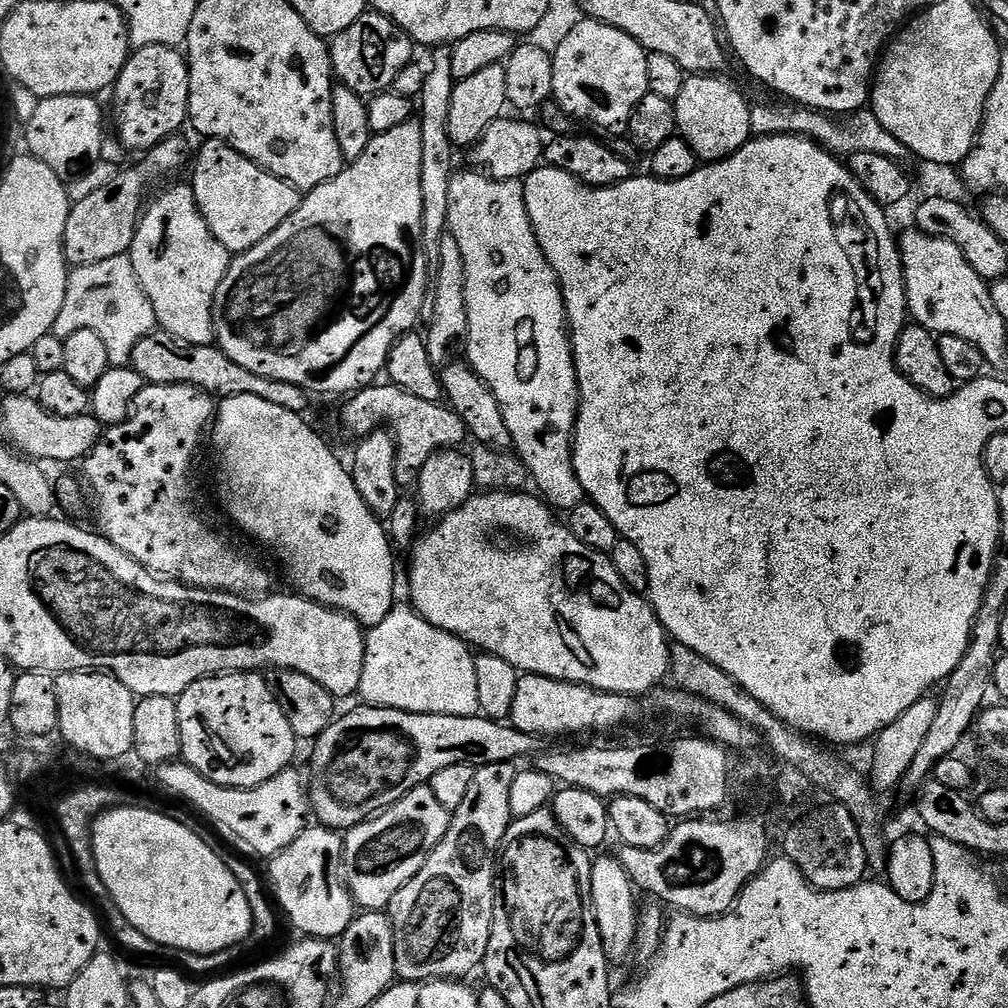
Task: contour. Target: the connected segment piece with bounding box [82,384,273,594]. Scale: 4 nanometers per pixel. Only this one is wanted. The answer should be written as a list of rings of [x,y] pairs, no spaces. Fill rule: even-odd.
[[[148,384],[141,392],[135,396],[136,413],[129,420],[124,420],[121,424],[116,424],[112,429],[105,431],[100,437],[100,442],[94,446],[94,450],[85,456],[82,461],[84,476],[82,484],[90,497],[90,504],[96,507],[96,520],[100,535],[105,536],[122,554],[134,558],[142,567],[155,572],[157,576],[166,580],[178,580],[182,584],[189,584],[192,588],[209,588],[215,592],[238,592],[241,594],[268,594],[273,591],[272,576],[247,552],[244,548],[239,548],[230,537],[224,532],[219,532],[216,528],[211,528],[202,517],[196,513],[196,508],[192,505],[192,463],[196,460],[196,451],[200,448],[200,443],[205,443],[206,433],[214,423],[217,405],[213,397],[203,392],[200,388],[195,388],[189,384]]]

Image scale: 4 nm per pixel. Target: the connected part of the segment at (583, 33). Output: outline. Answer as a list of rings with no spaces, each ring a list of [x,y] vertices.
[[[580,18],[580,21],[565,34],[560,40],[560,45],[554,48],[552,52],[552,65],[554,66],[554,86],[552,87],[552,95],[555,103],[560,103],[560,108],[568,116],[573,116],[576,120],[589,120],[592,124],[597,124],[600,128],[616,128],[627,125],[628,120],[632,117],[634,106],[638,106],[638,102],[642,102],[642,98],[649,91],[646,82],[646,58],[648,53],[645,52],[643,46],[634,38],[630,38],[630,34],[626,34],[622,30],[618,30],[609,24],[603,24],[600,20],[591,18]]]

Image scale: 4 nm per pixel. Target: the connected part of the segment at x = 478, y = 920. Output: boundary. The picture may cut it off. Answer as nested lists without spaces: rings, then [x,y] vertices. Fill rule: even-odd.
[[[515,763],[510,764],[482,764],[477,767],[474,774],[474,782],[470,782],[470,791],[466,793],[466,798],[462,801],[462,806],[458,806],[456,812],[451,813],[448,821],[448,829],[442,838],[442,842],[438,842],[438,846],[430,854],[430,858],[426,858],[426,866],[422,866],[422,870],[418,870],[418,874],[414,874],[414,878],[410,878],[410,882],[406,882],[406,886],[402,886],[402,890],[398,890],[398,894],[394,894],[394,898],[387,906],[387,914],[392,919],[394,926],[394,958],[396,959],[396,974],[401,981],[404,982],[423,982],[426,980],[454,980],[459,981],[461,978],[468,978],[472,971],[479,969],[484,962],[484,955],[490,946],[490,934],[492,933],[492,923],[494,922],[494,910],[498,899],[498,857],[501,855],[504,847],[504,835],[506,830],[512,825],[514,819],[510,810],[510,790],[514,787],[514,778],[516,777],[518,768]]]

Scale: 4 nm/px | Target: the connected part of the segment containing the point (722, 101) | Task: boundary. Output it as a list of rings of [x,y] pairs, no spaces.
[[[692,74],[682,86],[676,105],[676,131],[701,162],[725,160],[753,139],[750,104],[728,80],[716,74]]]

